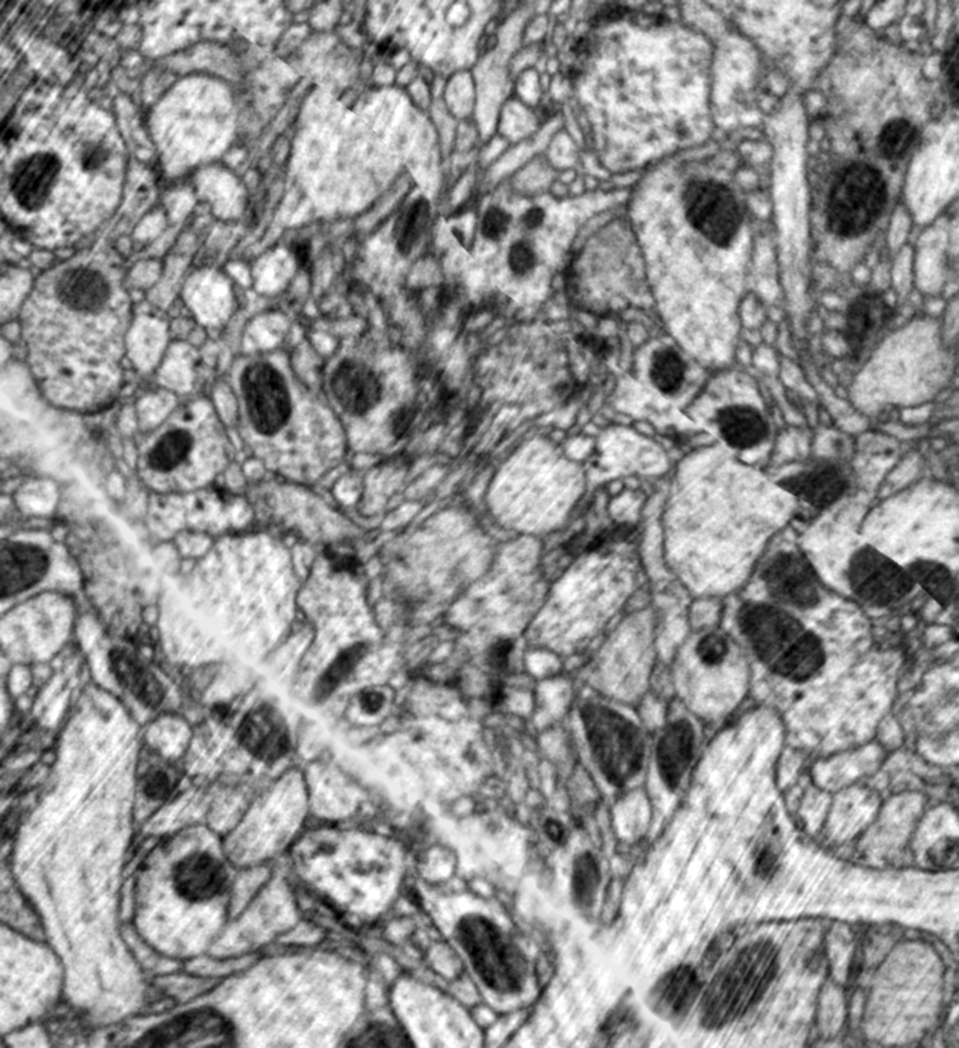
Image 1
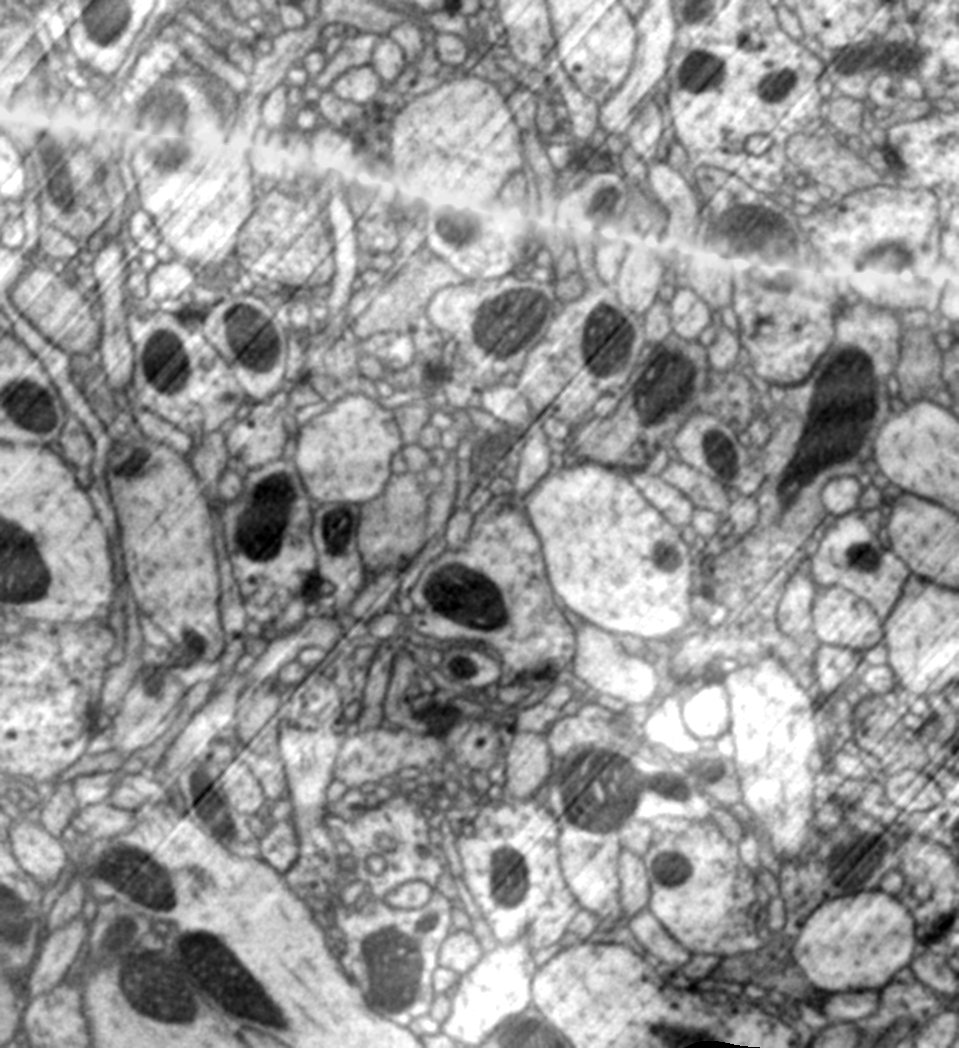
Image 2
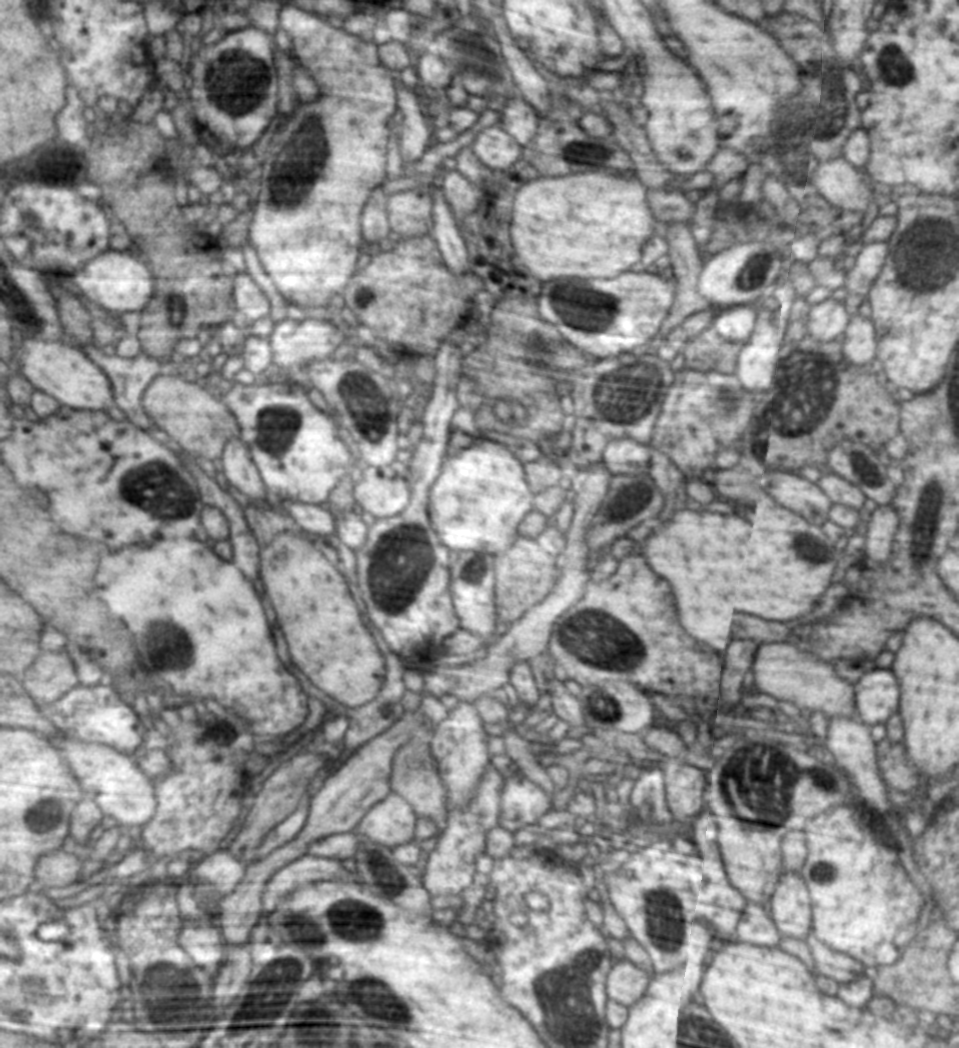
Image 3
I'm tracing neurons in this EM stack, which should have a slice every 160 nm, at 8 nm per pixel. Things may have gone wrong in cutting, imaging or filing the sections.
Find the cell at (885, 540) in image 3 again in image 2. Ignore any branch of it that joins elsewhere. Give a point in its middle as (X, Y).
(743, 515)

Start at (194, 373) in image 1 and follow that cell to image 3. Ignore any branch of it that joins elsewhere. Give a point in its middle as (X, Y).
(827, 321)

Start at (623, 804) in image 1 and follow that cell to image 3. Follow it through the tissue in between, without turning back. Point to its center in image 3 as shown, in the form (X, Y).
(390, 822)

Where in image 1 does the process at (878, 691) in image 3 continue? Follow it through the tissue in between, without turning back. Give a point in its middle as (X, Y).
(170, 737)

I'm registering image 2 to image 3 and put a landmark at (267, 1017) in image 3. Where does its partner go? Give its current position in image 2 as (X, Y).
(107, 966)

